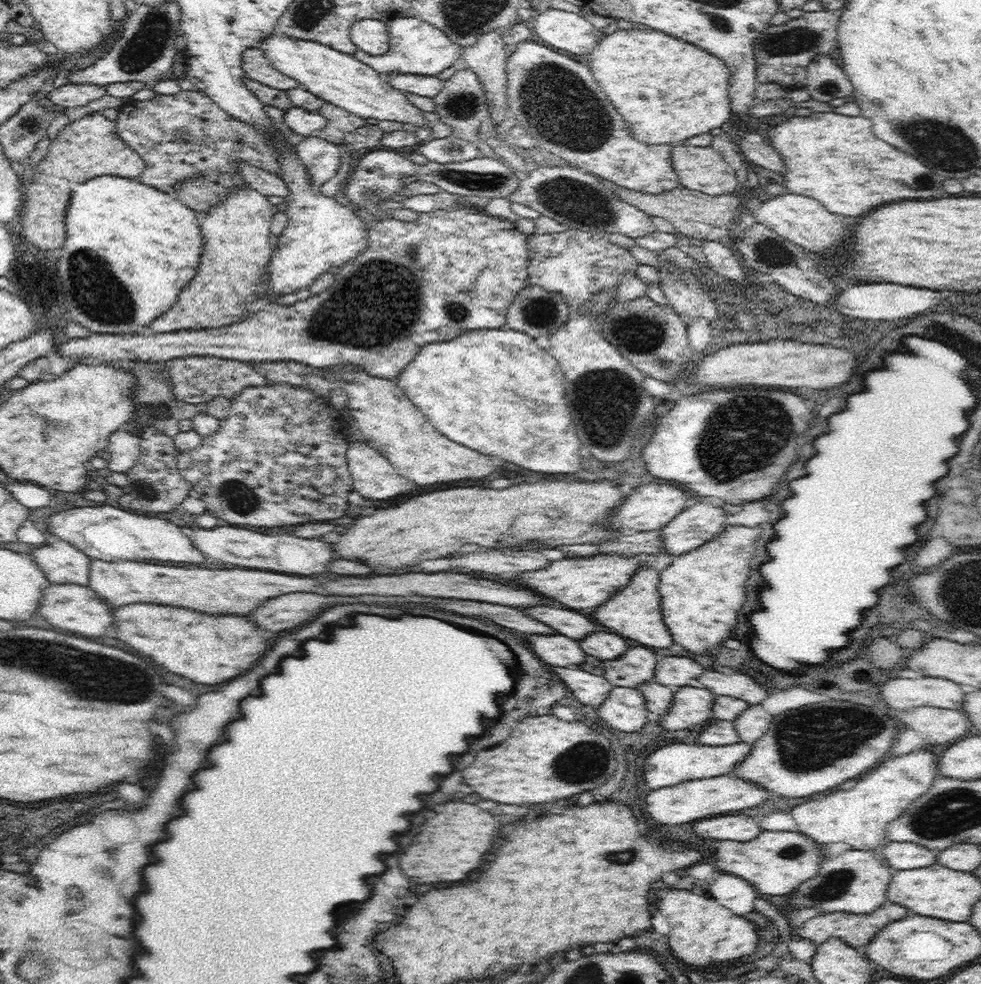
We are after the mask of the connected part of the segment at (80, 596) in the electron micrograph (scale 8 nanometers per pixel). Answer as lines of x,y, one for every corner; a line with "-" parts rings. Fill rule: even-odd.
49,584
43,590
43,596
40,597
39,607
36,612
40,612
46,622
50,622
56,628
76,632
82,636
102,636
108,626
114,624
110,606
96,596
89,586
80,586
78,584

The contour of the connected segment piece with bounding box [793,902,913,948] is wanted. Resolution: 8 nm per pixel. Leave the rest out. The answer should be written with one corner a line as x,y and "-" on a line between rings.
890,902
880,906
870,914
822,913
803,922
802,927
793,933
793,937
805,938
815,944
816,947
820,946
822,942
830,940
830,938
841,938
852,948
858,948
867,945
871,938
878,934
887,924
912,915
913,912
910,909

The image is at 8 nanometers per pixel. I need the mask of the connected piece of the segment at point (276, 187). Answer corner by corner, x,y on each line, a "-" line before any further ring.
238,162
238,174
244,177
244,181
248,183
249,188
257,190
264,196
290,196
290,189
284,183
282,178
273,172
266,172
260,167
256,168
247,162

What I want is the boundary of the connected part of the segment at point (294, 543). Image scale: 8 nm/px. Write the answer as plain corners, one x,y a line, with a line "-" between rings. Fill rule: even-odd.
191,526
187,530
192,534
192,544
206,556
208,560
218,560
228,566
248,568
248,570
272,570
272,572
284,572
284,574
320,574
326,572
326,564
332,560
330,544
324,544
320,540
308,540
298,536
278,534
278,536
266,536
260,532
252,532
246,528
234,528
234,526
220,526
213,529
204,529
199,526

